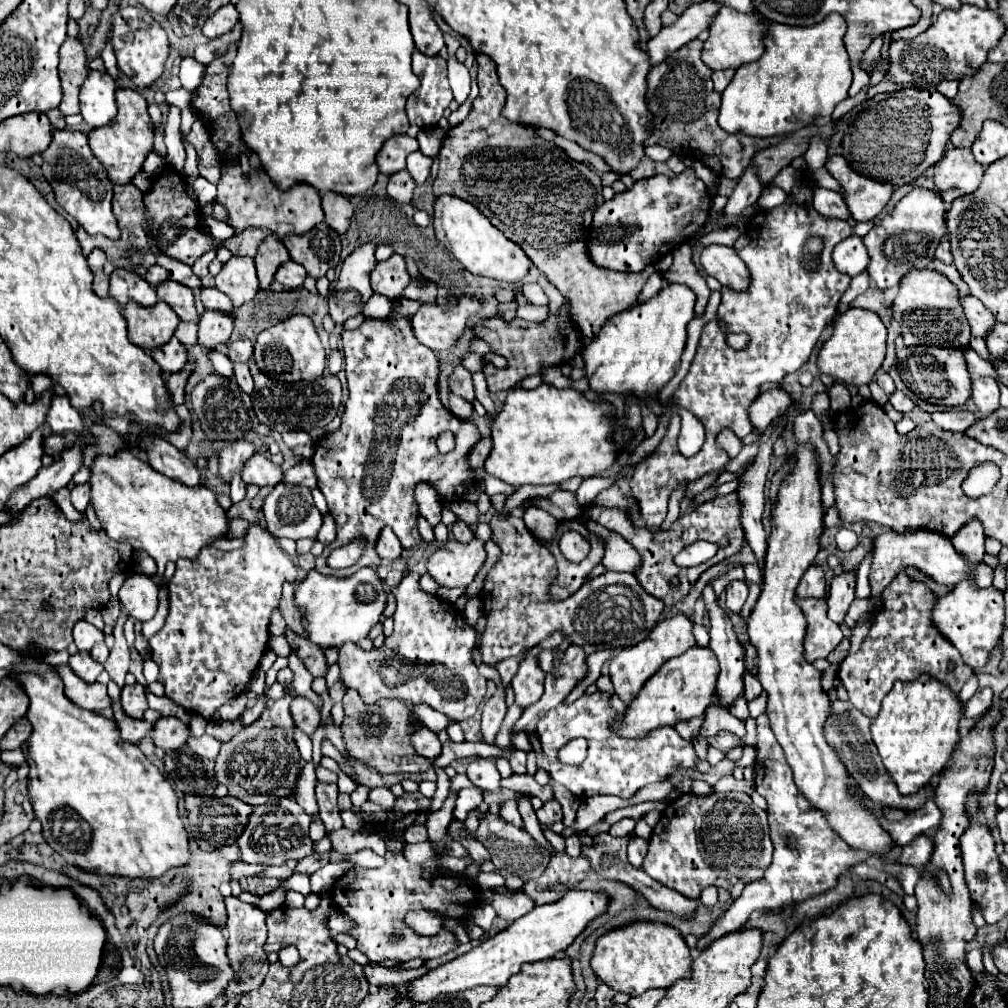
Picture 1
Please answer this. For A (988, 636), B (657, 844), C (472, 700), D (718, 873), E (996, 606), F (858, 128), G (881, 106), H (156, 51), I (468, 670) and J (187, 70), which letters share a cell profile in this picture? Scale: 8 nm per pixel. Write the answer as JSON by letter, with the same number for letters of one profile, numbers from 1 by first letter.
{"A":1,"B":2,"C":3,"D":2,"E":1,"F":4,"G":4,"H":5,"I":3,"J":6}

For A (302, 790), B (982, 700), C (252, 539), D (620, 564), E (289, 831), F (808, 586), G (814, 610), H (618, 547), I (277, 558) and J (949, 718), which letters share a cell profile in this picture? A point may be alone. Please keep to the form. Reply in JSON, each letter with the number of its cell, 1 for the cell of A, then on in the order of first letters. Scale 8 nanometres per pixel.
{"A":1,"B":2,"C":3,"D":4,"E":5,"F":6,"G":7,"H":4,"I":3,"J":8}

